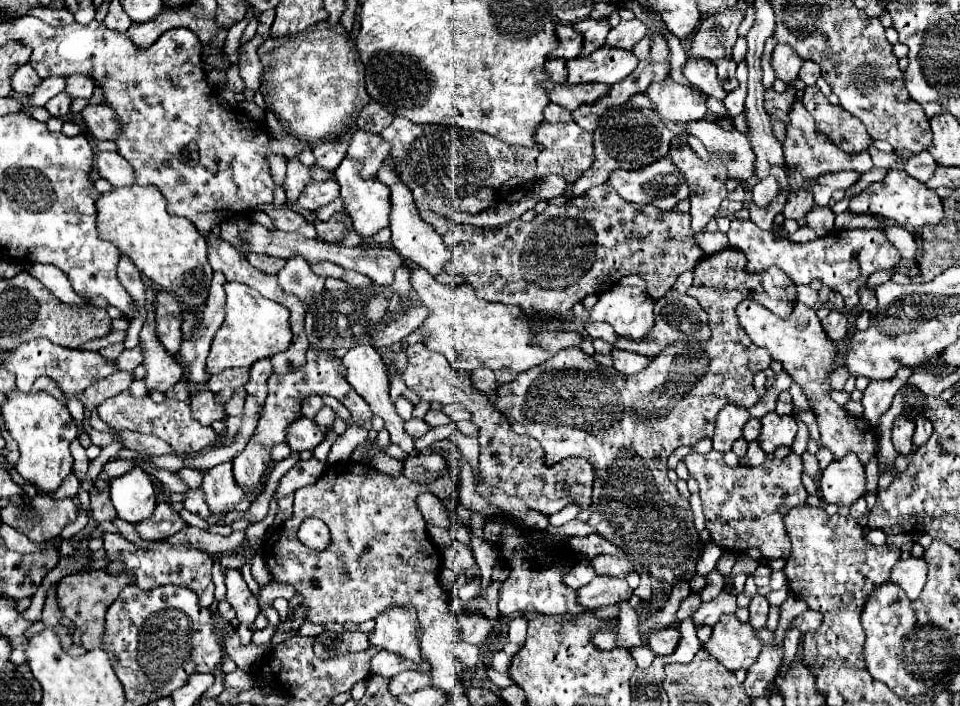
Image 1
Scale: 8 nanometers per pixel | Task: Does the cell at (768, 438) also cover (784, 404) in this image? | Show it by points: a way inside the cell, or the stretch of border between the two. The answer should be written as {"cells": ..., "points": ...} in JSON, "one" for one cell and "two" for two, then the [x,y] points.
{"cells":"two","points":[[775,411],[779,416],[793,415]]}

